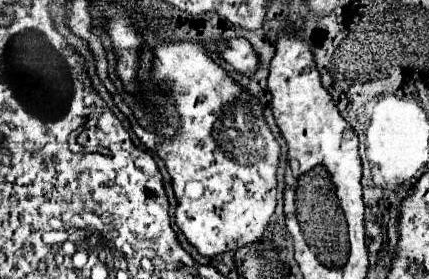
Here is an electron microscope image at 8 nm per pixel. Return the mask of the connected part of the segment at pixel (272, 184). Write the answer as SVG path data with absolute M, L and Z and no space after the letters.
M158 40L158 46L154 50L154 70L152 70L152 80L160 86L160 88L168 88L176 100L176 108L180 112L180 130L176 134L176 138L170 142L170 164L166 164L166 168L170 170L170 178L172 178L172 184L174 184L174 194L178 198L178 206L176 206L176 226L182 230L182 234L186 236L186 240L206 258L214 258L216 254L222 254L222 252L228 252L228 250L236 250L236 248L242 248L246 244L252 244L256 240L260 240L270 216L274 214L274 208L276 208L276 166L278 166L278 158L280 158L280 146L278 142L274 140L266 120L264 120L264 114L262 114L262 106L260 102L246 94L244 88L240 88L214 60L208 58L208 52L202 44L198 42L168 42L168 40Z

